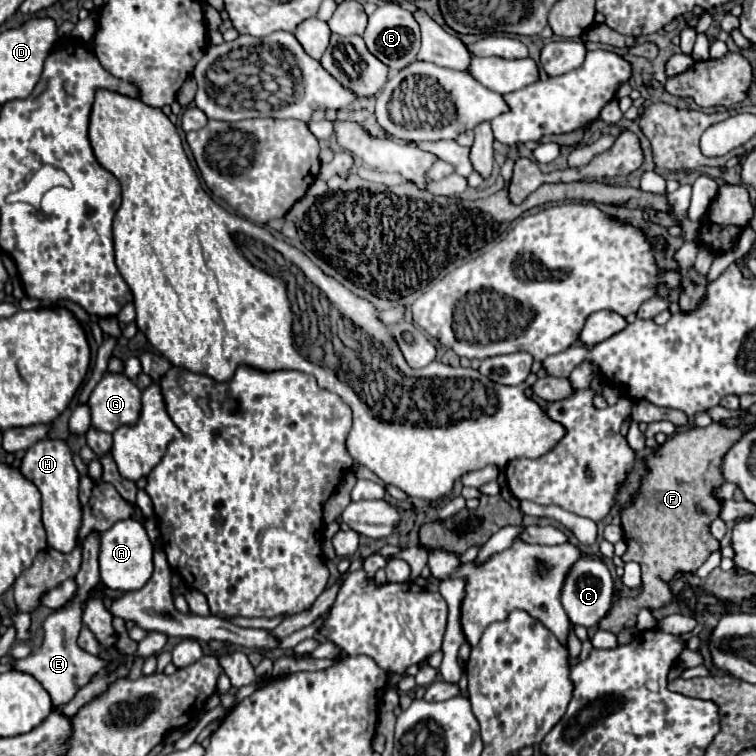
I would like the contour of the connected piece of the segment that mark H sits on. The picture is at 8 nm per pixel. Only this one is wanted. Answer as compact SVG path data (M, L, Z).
M43 439L27 449L21 461L23 475L35 483L41 493L43 505L43 525L47 531L49 547L71 553L79 543L79 529L81 529L81 503L79 503L79 473L73 465L71 451L65 441L57 439Z

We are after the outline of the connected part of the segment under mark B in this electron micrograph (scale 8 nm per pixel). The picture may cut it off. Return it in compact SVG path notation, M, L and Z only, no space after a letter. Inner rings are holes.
M383 3L377 7L377 11L369 17L369 25L367 25L363 39L369 47L369 51L379 61L383 61L387 67L393 67L393 69L403 69L409 63L413 63L415 55L419 51L419 45L421 45L419 25L417 25L413 13L405 11L397 3Z

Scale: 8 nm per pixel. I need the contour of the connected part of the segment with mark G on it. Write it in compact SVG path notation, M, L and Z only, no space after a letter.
M105 373L89 397L91 427L113 433L121 425L135 425L141 413L141 391L121 373Z

